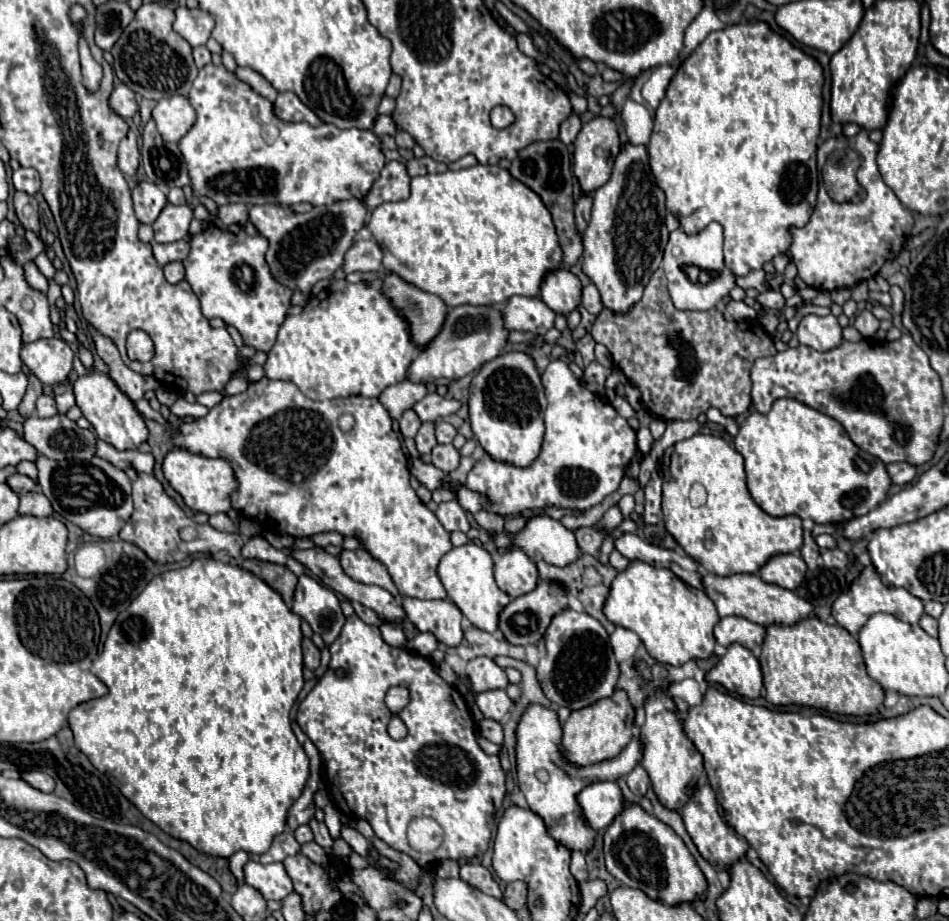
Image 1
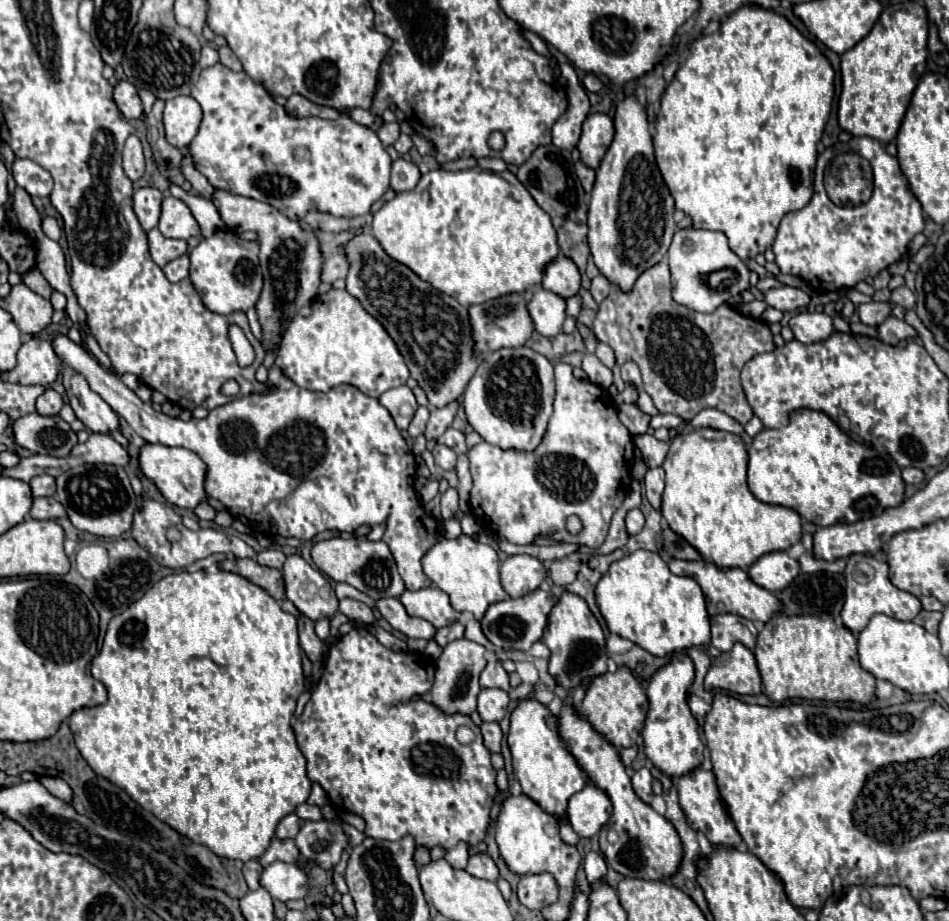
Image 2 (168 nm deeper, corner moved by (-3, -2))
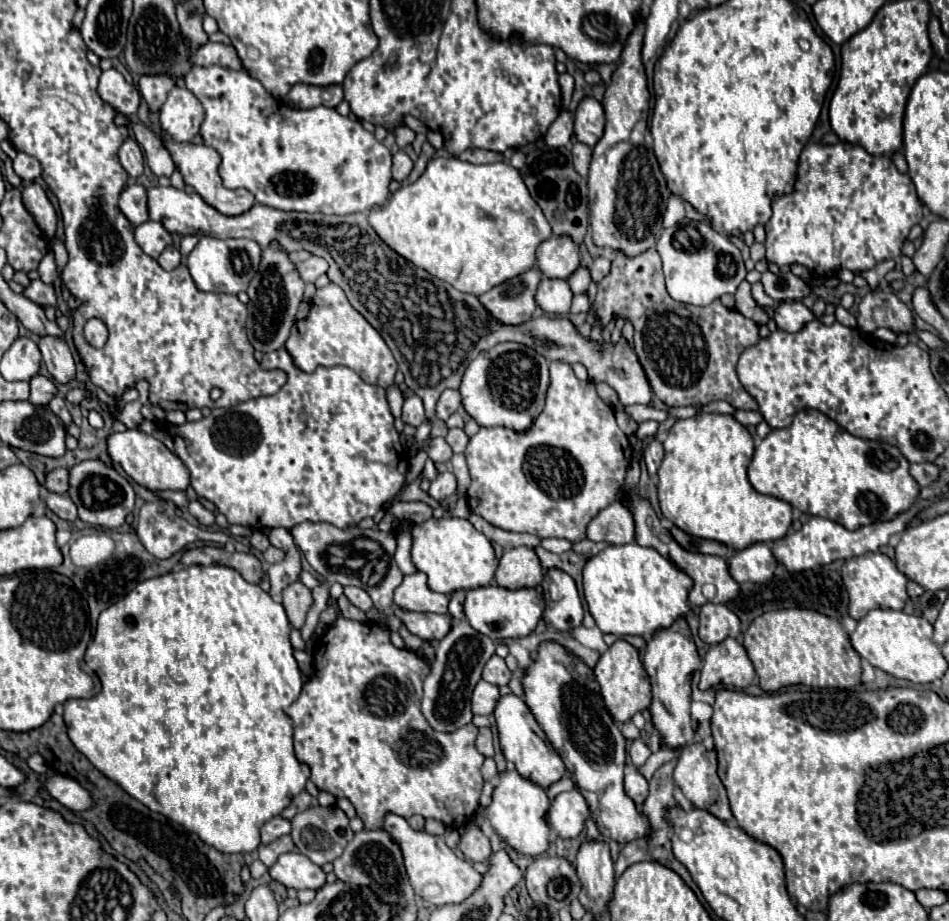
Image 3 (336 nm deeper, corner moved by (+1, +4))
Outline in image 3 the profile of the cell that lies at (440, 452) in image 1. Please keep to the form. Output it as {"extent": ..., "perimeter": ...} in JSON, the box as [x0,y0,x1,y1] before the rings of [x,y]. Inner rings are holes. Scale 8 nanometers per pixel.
{"extent":[429,437,453,463],"perimeter":[[[435,437],[431,441],[431,445],[429,445],[429,459],[431,461],[445,463],[445,461],[451,459],[451,455],[453,455],[453,451],[451,451],[451,447],[447,445],[447,441],[443,437]]]}

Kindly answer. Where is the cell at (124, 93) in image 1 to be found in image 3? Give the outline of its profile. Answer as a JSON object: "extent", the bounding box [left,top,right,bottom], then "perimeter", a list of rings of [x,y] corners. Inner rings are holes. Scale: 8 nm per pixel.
{"extent":[97,69,141,115],"perimeter":[[[107,69],[107,71],[101,73],[97,93],[115,111],[125,113],[125,115],[133,115],[139,107],[139,101],[141,101],[141,95],[139,95],[137,87],[129,85],[117,69]]]}

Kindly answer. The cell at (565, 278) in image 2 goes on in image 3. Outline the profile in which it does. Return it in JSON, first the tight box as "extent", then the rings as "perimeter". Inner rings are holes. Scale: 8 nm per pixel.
{"extent":[537,237,581,279],"perimeter":[[[571,237],[545,239],[537,249],[537,267],[553,279],[567,279],[581,263],[579,245]]]}

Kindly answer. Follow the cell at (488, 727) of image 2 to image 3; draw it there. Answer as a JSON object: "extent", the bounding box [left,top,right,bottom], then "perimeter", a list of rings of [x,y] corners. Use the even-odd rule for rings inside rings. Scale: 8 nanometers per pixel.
{"extent":[475,727,493,757],"perimeter":[[[483,727],[479,729],[479,737],[475,741],[479,753],[483,753],[485,757],[493,757],[493,737],[491,737],[491,729]]]}

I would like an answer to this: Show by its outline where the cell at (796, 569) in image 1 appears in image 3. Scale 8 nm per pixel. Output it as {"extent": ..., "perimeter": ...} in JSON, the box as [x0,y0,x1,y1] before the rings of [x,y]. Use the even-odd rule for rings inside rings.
{"extent":[727,543,777,583],"perimeter":[[[755,543],[727,557],[729,575],[737,583],[763,583],[773,577],[777,561],[767,543]]]}

